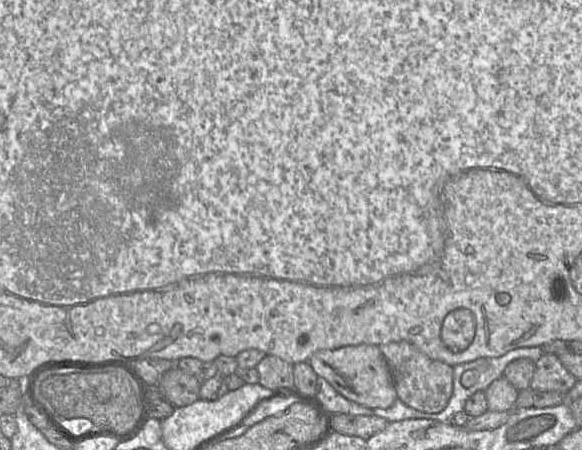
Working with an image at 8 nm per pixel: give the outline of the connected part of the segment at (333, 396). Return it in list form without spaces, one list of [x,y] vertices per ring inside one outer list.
[[[323,377],[316,381],[317,402],[326,412],[373,415],[373,409],[347,399]]]

